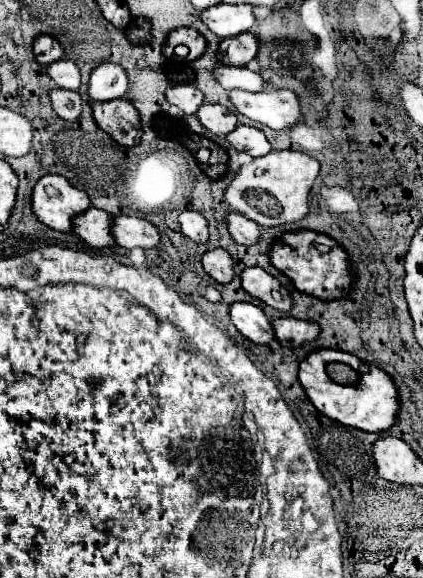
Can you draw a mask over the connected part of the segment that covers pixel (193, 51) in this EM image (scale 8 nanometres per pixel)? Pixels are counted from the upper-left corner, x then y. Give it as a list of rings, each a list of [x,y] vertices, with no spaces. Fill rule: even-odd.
[[[178,28],[178,30],[172,30],[172,32],[168,34],[166,46],[164,46],[164,54],[166,54],[168,58],[172,58],[172,50],[174,50],[178,44],[184,44],[184,46],[190,48],[190,54],[186,56],[188,62],[200,58],[200,56],[206,52],[206,48],[208,48],[206,38],[204,38],[198,30],[194,30],[194,28]]]

